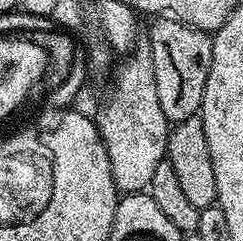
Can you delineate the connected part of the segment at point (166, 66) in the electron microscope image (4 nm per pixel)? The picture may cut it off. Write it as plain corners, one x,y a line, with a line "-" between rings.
158,16
151,22
154,23
150,26
148,45
150,48
152,68
156,76
156,93
160,95
160,108
164,111
167,122
171,124
183,122
184,120
195,117
201,111
202,101
204,100
204,88
206,87
208,72
212,64
214,39
207,31
197,30
194,26
177,22
176,19
169,16

